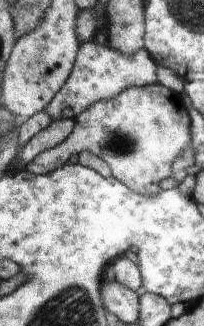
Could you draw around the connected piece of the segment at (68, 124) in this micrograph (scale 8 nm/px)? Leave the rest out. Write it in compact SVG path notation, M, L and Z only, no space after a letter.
M74 119L54 120L50 126L34 136L24 147L22 155L16 161L23 162L27 167L32 164L40 153L62 145L74 133L77 121Z

